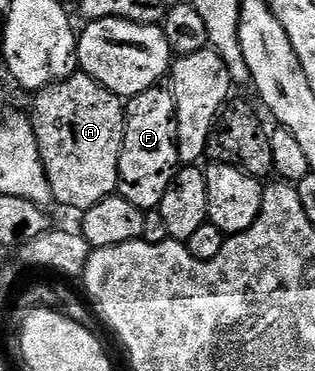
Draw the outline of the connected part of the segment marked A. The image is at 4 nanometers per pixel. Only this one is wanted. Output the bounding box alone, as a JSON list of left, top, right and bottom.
[30,70,125,210]

